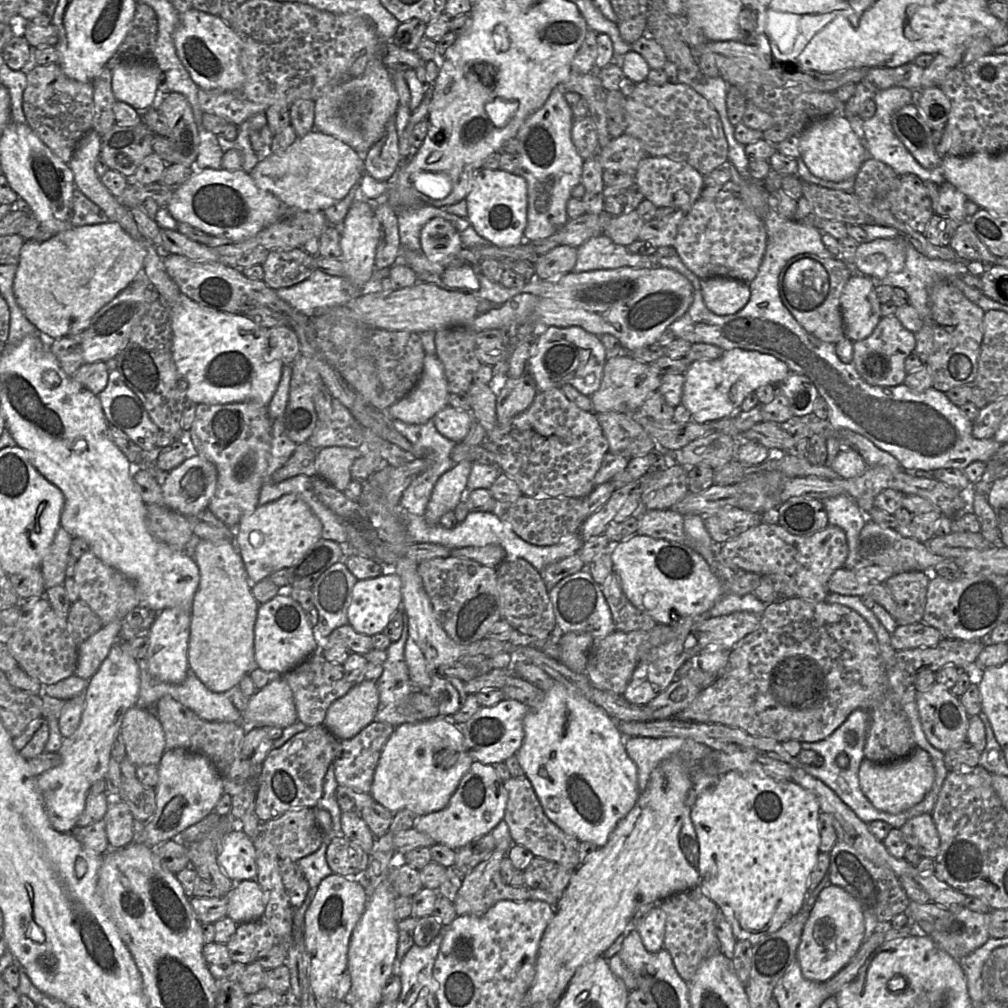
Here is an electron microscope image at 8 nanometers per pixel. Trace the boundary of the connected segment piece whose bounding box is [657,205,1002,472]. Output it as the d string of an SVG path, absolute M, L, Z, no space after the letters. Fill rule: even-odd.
M772 205L764 215L764 225L767 233L767 244L764 259L756 277L749 283L750 299L737 313L720 316L711 312L704 303L699 290L701 279L690 271L679 258L659 257L660 267L670 268L684 275L694 287L694 299L687 312L674 321L668 328L676 338L684 339L691 344L706 343L720 347L724 351L743 349L769 354L781 360L792 373L808 377L830 408L828 421L836 429L849 429L870 440L879 449L894 456L906 471L922 470L933 472L940 468L964 470L972 462L988 462L1002 446L993 438L976 439L972 435L973 422L967 419L960 407L951 403L945 393L934 387L917 393L904 384L894 387L872 386L866 383L856 371L853 363L843 363L836 353L836 345L824 342L807 332L784 306L779 293L779 275L786 263L800 254L815 254L823 258L833 257L822 243L822 232L812 224L788 220L778 214Z

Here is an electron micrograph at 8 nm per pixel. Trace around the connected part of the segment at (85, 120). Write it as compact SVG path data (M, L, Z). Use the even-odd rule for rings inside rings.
M58 63L34 64L26 73L23 111L27 124L50 150L69 163L78 141L91 129L93 118L92 82L69 78Z

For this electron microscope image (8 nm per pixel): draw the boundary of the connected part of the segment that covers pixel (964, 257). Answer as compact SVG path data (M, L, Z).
M967 221L959 225L948 246L964 262L979 261L985 265L994 265L998 258L981 242Z

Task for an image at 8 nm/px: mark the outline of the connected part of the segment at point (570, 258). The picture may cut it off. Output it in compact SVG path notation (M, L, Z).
M558 245L539 256L535 264L535 276L541 280L556 279L573 270L577 260L577 248Z

